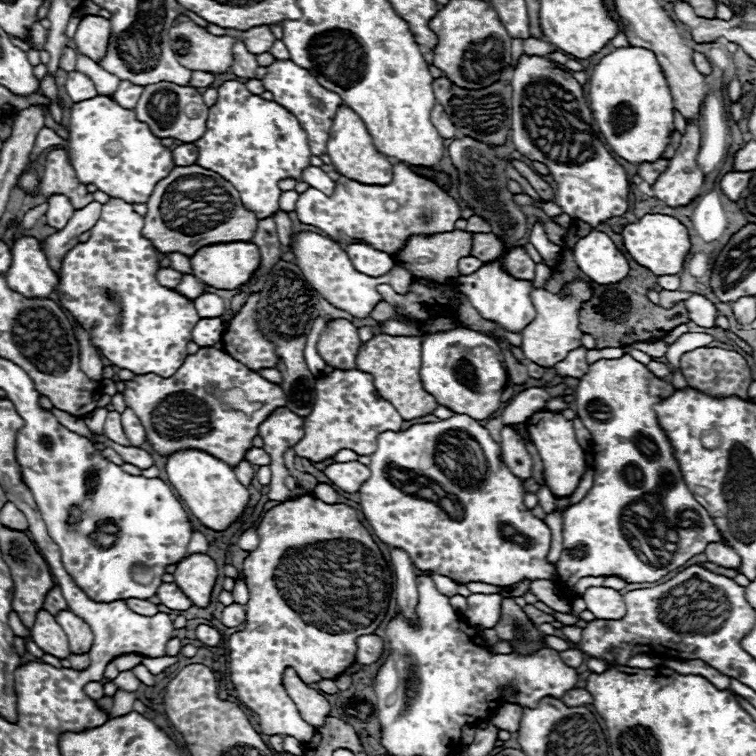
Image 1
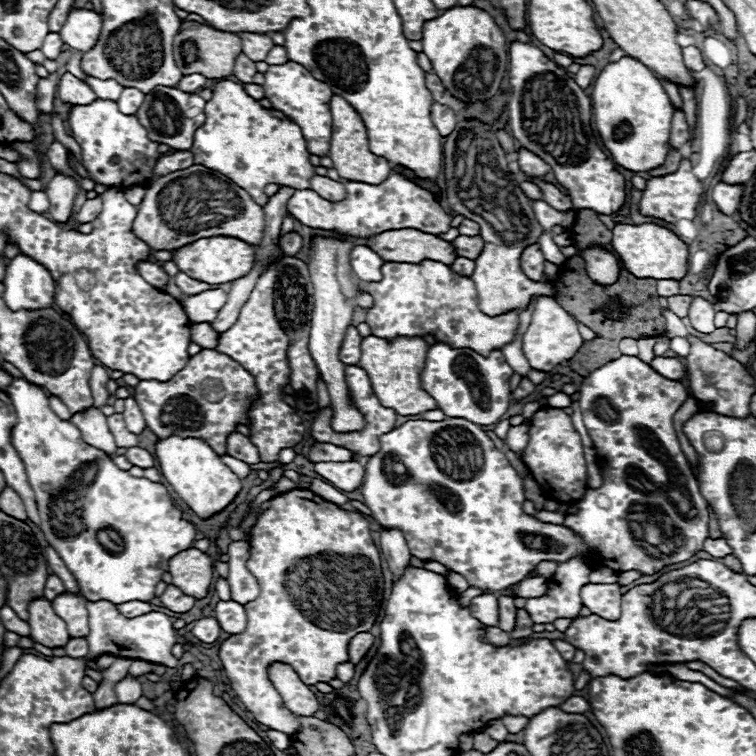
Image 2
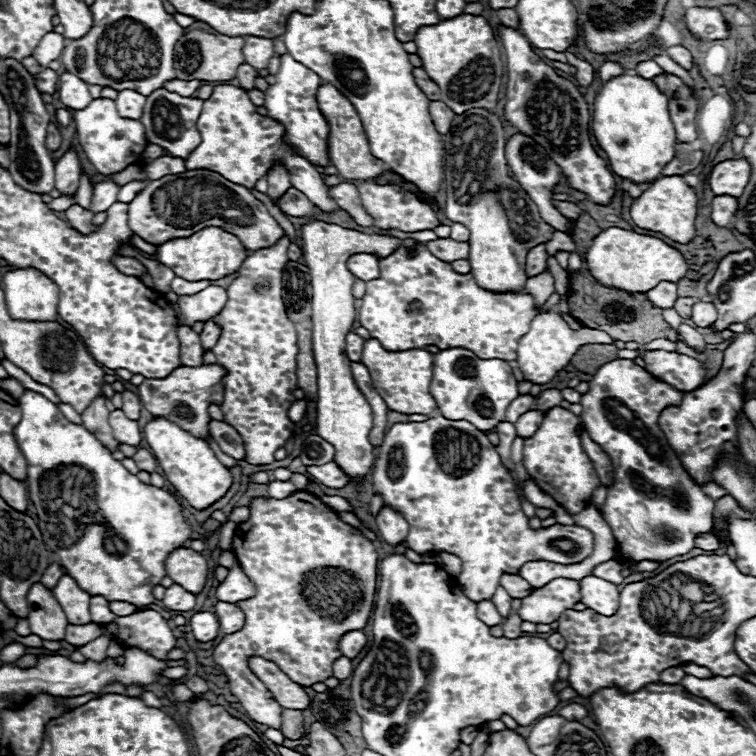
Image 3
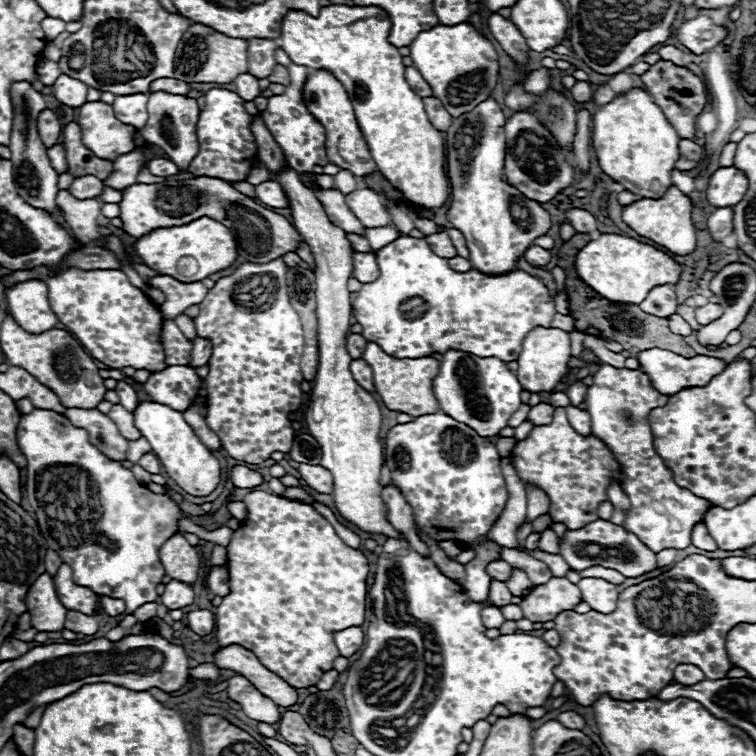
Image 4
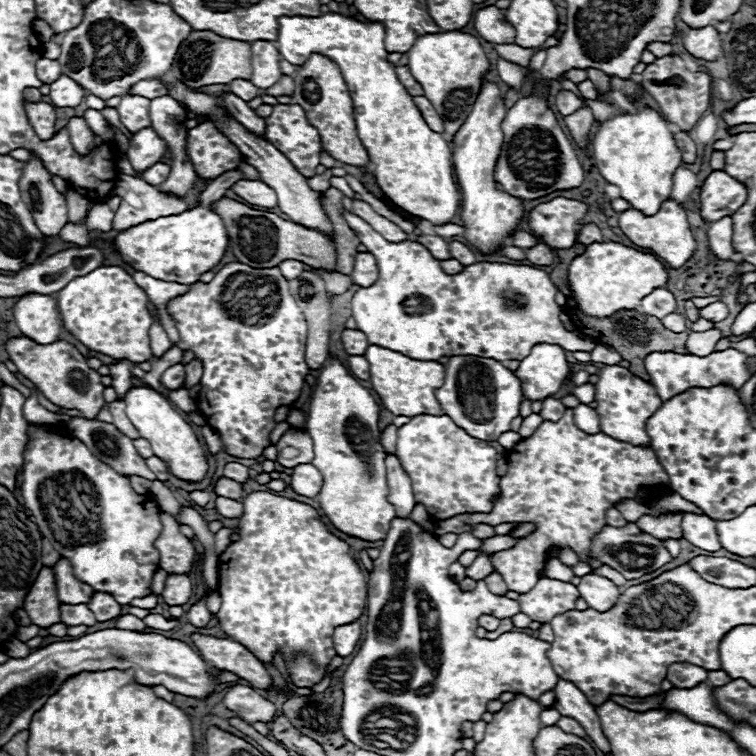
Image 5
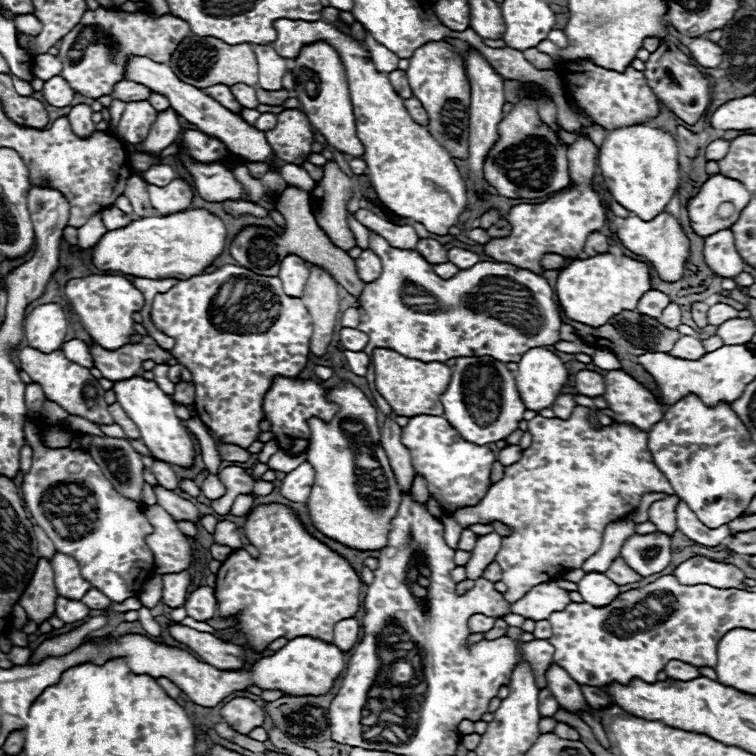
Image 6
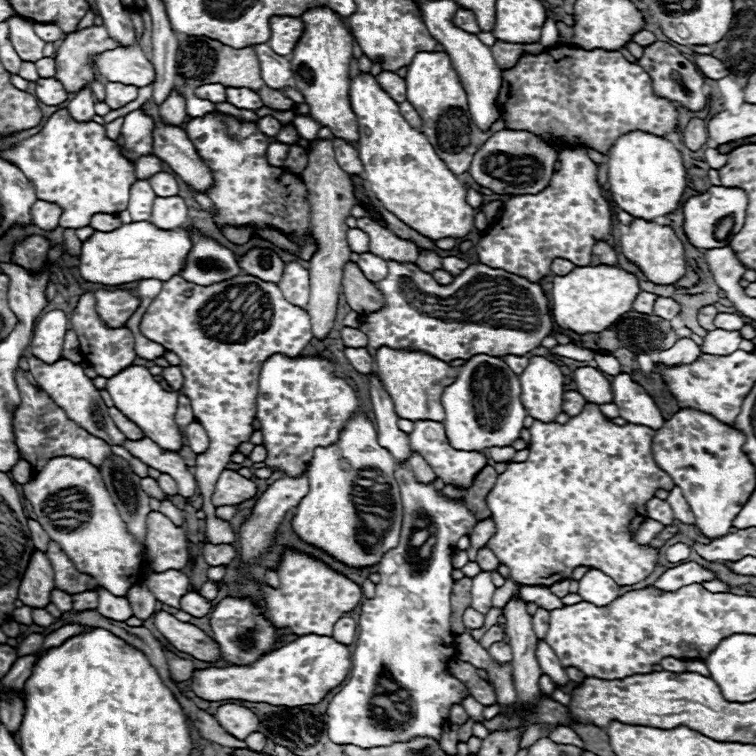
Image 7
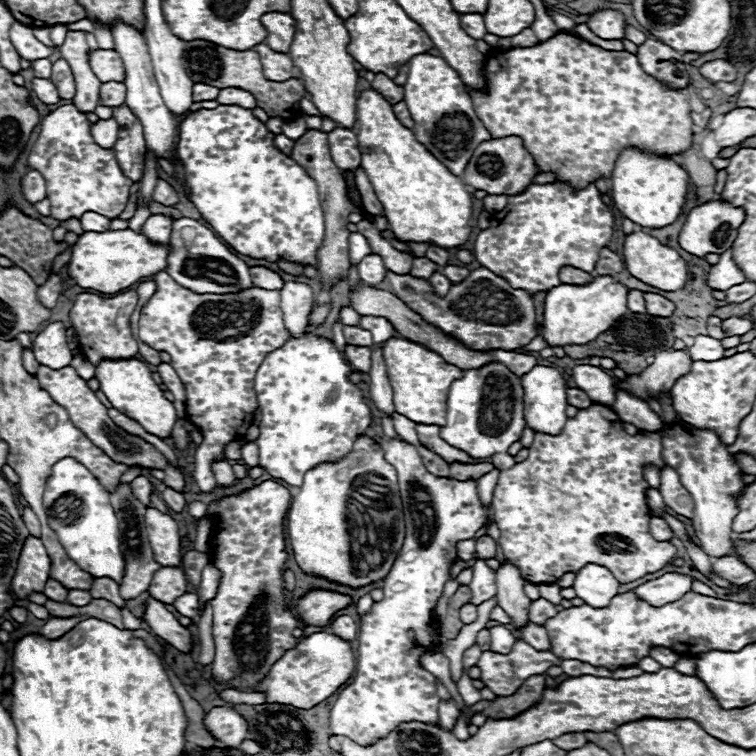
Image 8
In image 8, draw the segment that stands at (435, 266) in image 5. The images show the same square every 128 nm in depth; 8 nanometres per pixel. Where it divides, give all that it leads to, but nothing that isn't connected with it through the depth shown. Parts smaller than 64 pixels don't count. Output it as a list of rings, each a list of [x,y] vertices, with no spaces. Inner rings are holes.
[[[476,268],[460,284],[452,284],[450,292],[442,298],[434,294],[428,280],[414,278],[410,274],[386,272],[388,290],[398,296],[408,308],[418,312],[428,324],[434,324],[446,336],[456,338],[466,348],[480,352],[492,350],[520,350],[538,336],[536,326],[536,306],[526,290],[512,288],[502,276],[490,272],[488,268]],[[362,316],[360,318],[360,328],[366,328],[372,334],[374,344],[384,344],[390,338],[400,336],[396,328],[386,320],[386,318],[374,318],[374,316]]]

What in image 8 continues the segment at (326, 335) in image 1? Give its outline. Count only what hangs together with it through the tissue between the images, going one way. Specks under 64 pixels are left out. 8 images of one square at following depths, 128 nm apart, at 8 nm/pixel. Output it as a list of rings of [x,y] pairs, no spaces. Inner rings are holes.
[[[344,326],[344,336],[348,344],[354,346],[372,346],[372,336],[360,326]]]

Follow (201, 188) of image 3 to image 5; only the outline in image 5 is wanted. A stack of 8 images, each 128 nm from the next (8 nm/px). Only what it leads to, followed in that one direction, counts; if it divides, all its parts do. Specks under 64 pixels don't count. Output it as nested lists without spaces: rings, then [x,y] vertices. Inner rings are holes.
[[[120,174],[120,178],[114,184],[114,192],[122,198],[120,208],[116,210],[114,222],[112,222],[112,228],[118,230],[118,232],[124,232],[124,230],[128,230],[132,226],[138,226],[138,224],[142,224],[146,220],[154,220],[158,216],[172,216],[172,214],[184,212],[186,208],[194,208],[198,204],[198,200],[200,200],[200,194],[178,198],[174,194],[160,192],[156,186],[144,182],[142,178],[134,178],[134,176],[126,176],[126,174]],[[222,196],[220,200],[212,202],[210,208],[214,208],[214,212],[218,212],[222,222],[226,224],[230,236],[230,248],[238,258],[238,262],[242,264],[250,264],[252,268],[272,268],[278,266],[282,260],[294,258],[314,268],[326,268],[326,270],[336,268],[334,244],[318,230],[304,228],[292,220],[282,220],[280,216],[268,210],[258,210],[236,198]]]

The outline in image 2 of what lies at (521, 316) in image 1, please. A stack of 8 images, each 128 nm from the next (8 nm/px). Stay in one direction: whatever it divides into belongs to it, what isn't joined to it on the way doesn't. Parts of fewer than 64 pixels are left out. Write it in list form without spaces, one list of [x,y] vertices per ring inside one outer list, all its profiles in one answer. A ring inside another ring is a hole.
[[[462,120],[454,132],[446,136],[446,194],[452,212],[462,214],[468,220],[480,224],[480,236],[484,240],[482,254],[474,260],[476,268],[470,276],[478,294],[478,308],[488,316],[506,314],[510,310],[526,310],[532,296],[554,296],[552,284],[542,284],[526,278],[520,270],[520,254],[526,246],[536,244],[542,228],[534,218],[530,198],[518,186],[518,180],[508,172],[508,156],[504,154],[496,134],[482,126],[478,120]],[[460,150],[464,160],[460,158]],[[468,156],[468,164],[466,162]],[[462,162],[462,164],[460,164]],[[480,170],[480,172],[476,172]],[[476,172],[476,174],[474,174]]]

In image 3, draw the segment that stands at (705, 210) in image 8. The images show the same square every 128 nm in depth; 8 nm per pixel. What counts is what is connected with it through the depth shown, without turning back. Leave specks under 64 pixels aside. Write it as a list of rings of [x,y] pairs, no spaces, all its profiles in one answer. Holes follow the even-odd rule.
[[[746,158],[724,160],[712,168],[710,188],[714,194],[728,194],[738,198],[744,192],[750,174],[752,174],[752,166]]]

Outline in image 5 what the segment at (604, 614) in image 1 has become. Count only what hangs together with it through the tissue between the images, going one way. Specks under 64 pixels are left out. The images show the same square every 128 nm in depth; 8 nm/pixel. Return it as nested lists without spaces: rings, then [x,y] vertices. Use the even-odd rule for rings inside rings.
[[[598,574],[582,576],[582,582],[578,584],[578,592],[588,602],[588,606],[598,612],[610,610],[620,596],[618,586],[614,586],[610,580],[602,580],[602,576]]]

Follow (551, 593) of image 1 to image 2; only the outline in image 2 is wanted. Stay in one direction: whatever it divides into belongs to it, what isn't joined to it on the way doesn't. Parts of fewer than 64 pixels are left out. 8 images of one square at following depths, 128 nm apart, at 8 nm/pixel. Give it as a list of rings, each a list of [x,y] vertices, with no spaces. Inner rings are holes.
[[[526,578],[516,584],[516,596],[522,598],[538,598],[544,596],[548,590],[548,580],[546,578]]]

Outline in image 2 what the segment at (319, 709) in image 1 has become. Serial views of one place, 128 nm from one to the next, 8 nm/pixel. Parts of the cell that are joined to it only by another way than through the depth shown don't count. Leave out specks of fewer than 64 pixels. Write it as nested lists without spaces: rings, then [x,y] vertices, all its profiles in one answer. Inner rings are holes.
[[[272,664],[268,676],[278,694],[282,696],[284,704],[296,716],[314,716],[314,712],[318,712],[320,702],[316,694],[306,684],[302,684],[298,674],[288,664]]]

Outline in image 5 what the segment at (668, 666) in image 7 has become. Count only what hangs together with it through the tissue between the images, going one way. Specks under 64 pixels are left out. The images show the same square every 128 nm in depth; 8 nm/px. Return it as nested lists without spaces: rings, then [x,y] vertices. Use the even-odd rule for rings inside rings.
[[[680,662],[680,664],[672,664],[668,668],[668,680],[676,688],[692,688],[692,686],[698,686],[700,682],[704,682],[706,678],[708,678],[708,672],[694,664]]]

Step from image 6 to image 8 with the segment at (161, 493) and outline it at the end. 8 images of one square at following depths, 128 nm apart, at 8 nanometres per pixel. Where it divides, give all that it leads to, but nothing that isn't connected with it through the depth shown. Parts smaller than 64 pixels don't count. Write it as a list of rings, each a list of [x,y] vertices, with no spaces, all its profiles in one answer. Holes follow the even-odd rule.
[[[138,476],[138,478],[134,478],[130,484],[132,484],[134,496],[140,498],[144,504],[148,504],[148,502],[150,502],[150,494],[152,494],[152,490],[154,490],[152,484],[150,484],[150,480],[144,478],[144,476]]]

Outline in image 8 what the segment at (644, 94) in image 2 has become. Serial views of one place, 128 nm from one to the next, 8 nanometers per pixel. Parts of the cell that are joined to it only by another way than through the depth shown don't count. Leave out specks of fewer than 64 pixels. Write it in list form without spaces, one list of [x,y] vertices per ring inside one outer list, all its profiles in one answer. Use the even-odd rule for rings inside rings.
[[[634,146],[624,148],[612,170],[612,200],[616,208],[632,222],[648,228],[662,228],[672,224],[686,202],[688,174],[670,156],[642,152]]]

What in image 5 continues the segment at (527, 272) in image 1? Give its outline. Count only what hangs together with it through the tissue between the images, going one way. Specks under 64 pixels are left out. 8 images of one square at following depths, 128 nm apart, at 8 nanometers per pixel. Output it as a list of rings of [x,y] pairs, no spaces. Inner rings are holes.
[[[536,244],[534,248],[526,250],[526,258],[534,264],[534,266],[550,266],[554,260],[552,250],[546,244]]]

